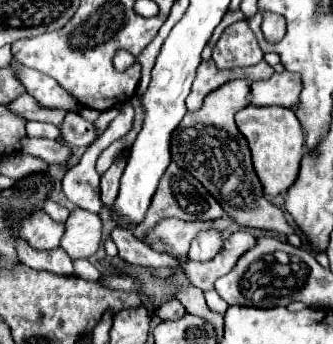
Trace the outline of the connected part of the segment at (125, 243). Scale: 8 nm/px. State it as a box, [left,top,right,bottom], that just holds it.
[111,225,177,267]

